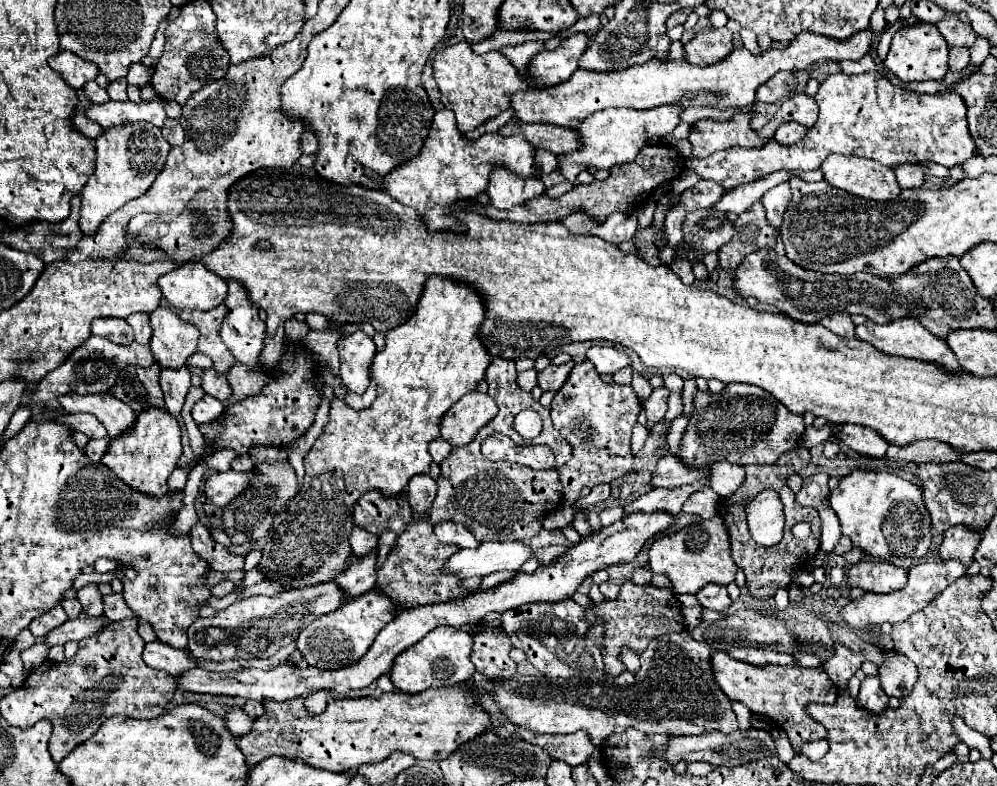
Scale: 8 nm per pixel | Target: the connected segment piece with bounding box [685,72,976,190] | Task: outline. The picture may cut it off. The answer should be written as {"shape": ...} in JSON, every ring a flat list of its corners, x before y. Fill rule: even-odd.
{"shape":[[838,72,820,84,816,102,820,108,818,124,792,146,780,146,772,140,762,148,730,148,710,154,704,160,687,159,685,167,702,178,720,182,720,186,730,190,778,170,816,170,830,154,870,158,888,168,918,162,936,162,952,168,976,154,972,136,968,134,966,106,954,92,904,92,898,86,892,86,878,72]]}

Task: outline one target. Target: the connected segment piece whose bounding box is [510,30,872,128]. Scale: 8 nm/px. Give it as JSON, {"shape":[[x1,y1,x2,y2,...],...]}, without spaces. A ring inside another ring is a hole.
{"shape":[[870,30,854,34,852,38,848,38,848,42,832,42,832,38,820,38,818,34,800,34,800,38,796,38,796,42,790,42,784,50,772,48,760,56,754,56,746,48,736,48,728,58,724,58,724,62,718,62,716,66,708,68,694,66,688,62,646,62,644,66,632,66,628,70,612,74,588,74,588,70,576,70,568,82,552,86,552,90,524,90,512,94,510,108,514,110,514,116,522,122,546,122,566,128,578,128,590,114,606,108,626,106,644,110,676,102,676,98,684,96,686,92,712,94,712,90,724,90,724,102,692,102,692,108,742,108,754,102,756,88,762,86,768,78,772,78,772,74,780,70,804,70,818,60,860,60,868,54,870,42]]}

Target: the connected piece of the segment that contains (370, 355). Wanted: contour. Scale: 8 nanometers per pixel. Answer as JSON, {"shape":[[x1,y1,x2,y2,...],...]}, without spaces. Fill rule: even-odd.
{"shape":[[356,330,338,340,338,352,340,378,344,380,346,388,356,394,364,394,370,384,370,364,376,354,374,340,362,330]]}

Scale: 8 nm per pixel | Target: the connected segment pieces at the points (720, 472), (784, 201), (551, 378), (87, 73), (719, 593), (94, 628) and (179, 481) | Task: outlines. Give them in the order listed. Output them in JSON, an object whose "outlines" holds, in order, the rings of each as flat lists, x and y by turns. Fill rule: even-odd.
{"outlines":[[[718,462,716,466,710,466,710,470,712,470,712,490,720,498,730,498,732,494,736,494,746,480,744,468,736,464]],[[788,181,774,186,762,198,762,204,766,208,766,218,768,218,768,222,772,222,772,226,776,226,776,230,780,228,780,218,782,218,784,210,788,208,788,202,791,202,791,199,792,193]],[[574,360,562,364,562,366,550,364,550,366,544,368,542,372,538,372,538,386,540,386,542,390,558,390,558,388,566,382,566,378,568,378,570,370,574,368,574,364,576,364]],[[60,52,58,56,54,56,54,70,76,90,80,90,86,82,96,80,96,76,100,74,98,66,94,62,82,60,72,52]],[[716,584,704,586,704,590,700,590,696,594,696,598,704,608,716,610,716,612,726,612,730,608,730,604,732,604,732,600,730,600,730,596,726,592,726,586,716,586]],[[100,616,100,618,72,618,68,622,64,622,64,626,58,626,56,630,52,630,46,636,46,644,54,646,54,644,66,644,70,640,80,642,84,638,96,636,98,632,102,632,108,624,112,624,114,620]],[[194,465,188,467,176,468,168,478,168,492,176,492,176,490,184,490,189,473]]]}

